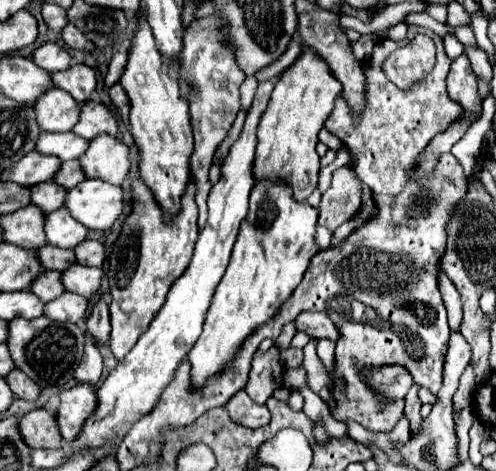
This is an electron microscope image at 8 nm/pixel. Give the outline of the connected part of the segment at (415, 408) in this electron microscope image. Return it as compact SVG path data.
M412 385L410 391L408 391L406 397L404 397L404 401L406 401L406 409L404 409L404 413L406 413L406 417L410 419L410 429L412 429L412 431L416 431L418 425L422 423L422 417L420 417L422 401L420 401L420 397L418 397L418 389L420 389L418 385Z

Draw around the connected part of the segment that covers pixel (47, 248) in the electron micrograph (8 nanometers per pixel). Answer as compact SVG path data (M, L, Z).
M44 245L38 249L38 259L44 269L64 271L68 265L74 263L74 253L72 249L58 249L52 245Z

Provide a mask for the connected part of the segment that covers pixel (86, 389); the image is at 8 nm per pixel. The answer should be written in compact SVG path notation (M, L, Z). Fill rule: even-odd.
M78 383L76 387L62 391L60 397L62 403L58 407L58 425L62 437L66 441L72 441L84 429L84 421L88 421L88 415L96 411L96 387Z

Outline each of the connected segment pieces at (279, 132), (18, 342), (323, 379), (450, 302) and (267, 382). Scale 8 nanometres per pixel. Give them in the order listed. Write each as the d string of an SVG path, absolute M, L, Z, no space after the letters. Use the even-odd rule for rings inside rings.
M302 47L298 59L280 75L258 125L258 147L254 159L256 179L284 179L294 189L296 201L306 201L318 185L320 157L316 155L318 131L334 109L342 83L332 75L328 63L310 47Z
M16 317L8 323L8 349L12 355L14 365L24 371L32 381L36 381L40 387L56 387L64 385L74 377L74 369L78 367L82 359L84 349L84 337L86 333L76 323L60 323L50 321L46 317L36 319L24 319Z
M312 339L306 347L304 347L304 361L302 361L302 369L306 369L306 385L318 393L322 397L322 401L326 401L328 407L336 407L336 399L332 399L332 381L322 365L322 361L316 355L314 349L316 341Z
M442 273L440 275L440 293L444 299L444 305L448 309L448 324L452 331L459 332L460 319L462 319L462 303L456 287L450 283L450 279Z
M272 351L268 353L254 353L254 361L252 361L252 369L250 369L250 379L248 385L244 387L246 393L252 397L252 401L264 405L266 399L272 395L272 391L276 387L280 387L282 383L282 365L274 357ZM266 357L266 359L264 359Z

